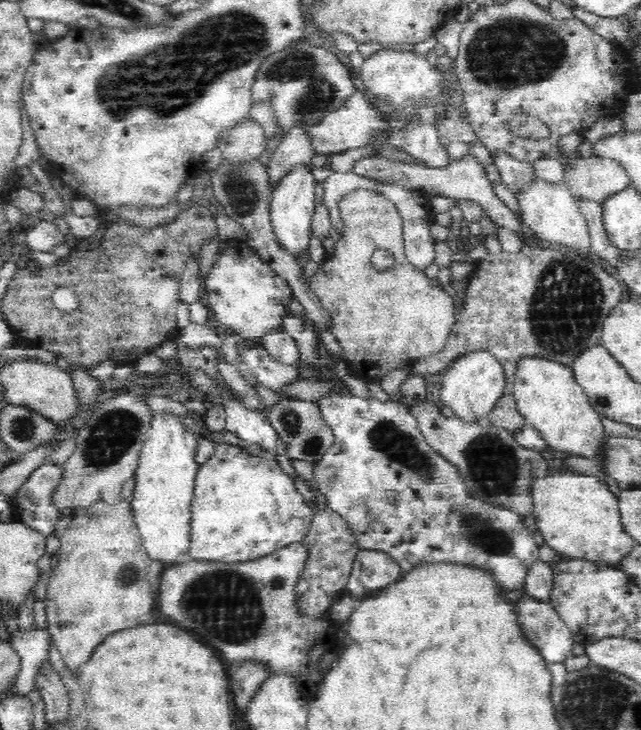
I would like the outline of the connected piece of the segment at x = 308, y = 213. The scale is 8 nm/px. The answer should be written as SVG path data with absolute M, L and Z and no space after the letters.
M300 162L290 166L272 186L270 213L274 229L278 232L278 239L286 244L286 249L295 254L299 260L303 260L307 255L309 247L309 239L311 233L311 221L314 211L314 188L316 188L316 180L312 173L312 167L308 168L308 163Z

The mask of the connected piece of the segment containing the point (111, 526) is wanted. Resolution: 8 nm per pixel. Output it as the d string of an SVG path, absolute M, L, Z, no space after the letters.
M120 502L118 506L112 508L105 508L105 506L98 504L85 510L78 510L76 516L74 516L59 539L60 548L57 550L59 553L58 564L56 564L55 568L50 568L51 575L46 584L44 601L47 631L51 634L53 644L58 648L58 652L60 652L67 668L76 668L76 672L79 673L80 667L90 660L90 657L94 654L94 650L96 650L96 648L98 648L98 646L100 646L112 632L118 632L118 630L124 630L124 628L134 628L134 626L138 626L138 618L140 618L142 614L148 614L148 612L152 610L152 602L154 602L152 598L154 598L154 596L152 596L152 590L150 590L150 582L146 582L149 559L145 554L143 538L134 522L130 506L123 504L123 502Z

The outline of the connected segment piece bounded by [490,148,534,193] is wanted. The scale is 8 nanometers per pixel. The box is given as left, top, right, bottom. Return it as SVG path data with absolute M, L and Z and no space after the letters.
M496 148L494 152L491 152L490 150L490 160L493 166L498 168L501 180L511 189L511 192L513 193L518 192L518 188L520 188L524 182L528 182L528 180L534 176L532 164L527 164L524 161L514 158L509 152L506 152L505 150L500 150L499 148Z

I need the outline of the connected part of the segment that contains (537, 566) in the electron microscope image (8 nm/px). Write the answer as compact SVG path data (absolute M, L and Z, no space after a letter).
M540 559L530 566L524 582L528 597L544 605L551 604L554 582L553 567L552 563L544 562Z

